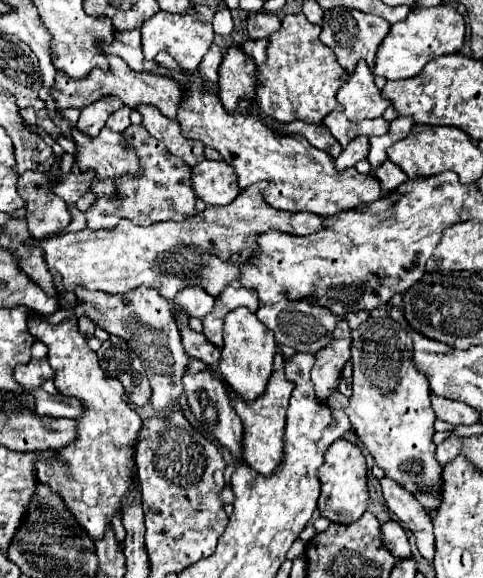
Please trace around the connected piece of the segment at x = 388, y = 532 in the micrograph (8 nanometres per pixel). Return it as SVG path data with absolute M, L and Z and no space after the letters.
M386 522L382 524L382 540L384 540L384 546L398 558L398 560L408 560L412 558L412 550L410 550L410 544L408 544L408 538L406 538L406 532L400 524L396 522Z

